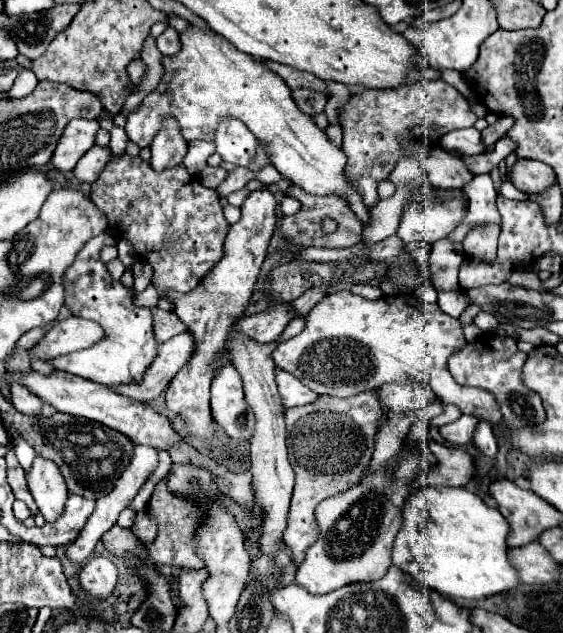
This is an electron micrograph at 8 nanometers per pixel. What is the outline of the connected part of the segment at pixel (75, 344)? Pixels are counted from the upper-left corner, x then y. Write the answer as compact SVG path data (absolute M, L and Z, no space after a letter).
M69 316L67 320L57 322L31 350L29 356L49 362L57 356L65 356L77 350L85 350L105 338L105 330L97 326L97 322L89 322L77 316Z

